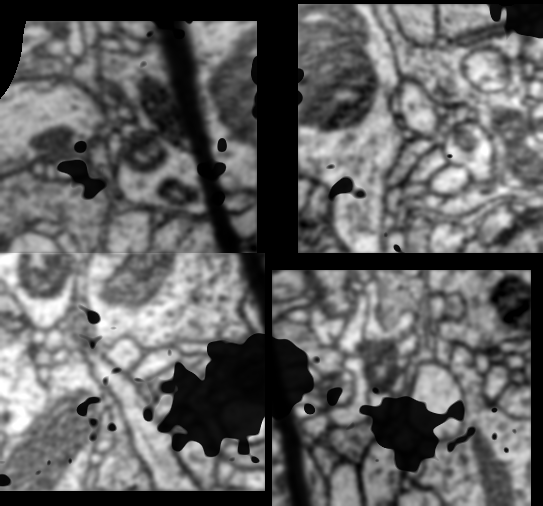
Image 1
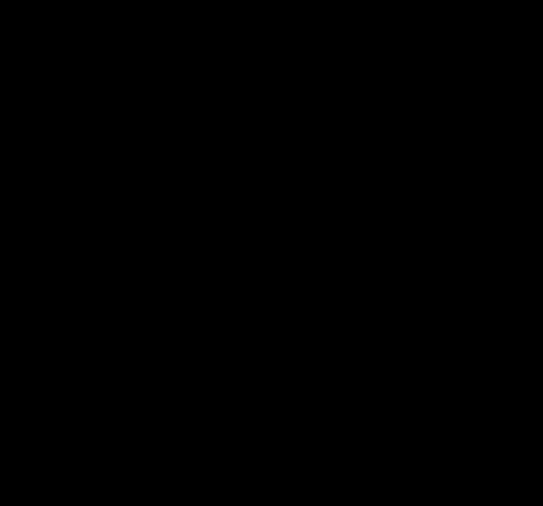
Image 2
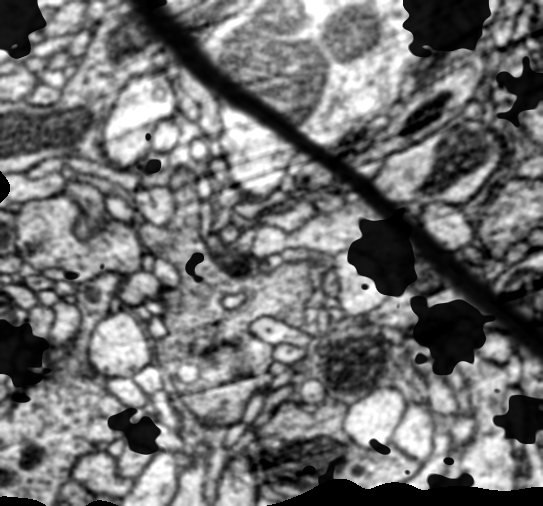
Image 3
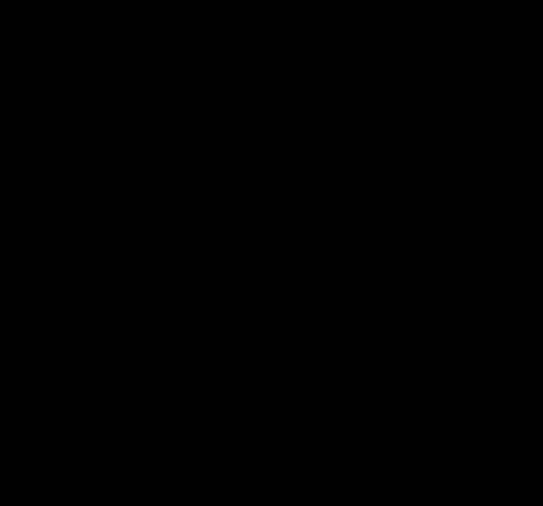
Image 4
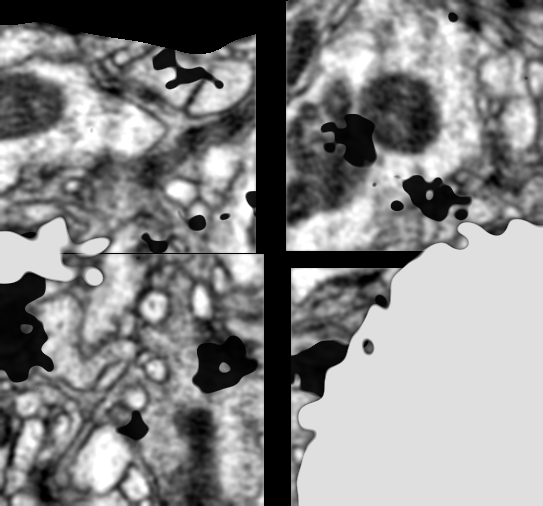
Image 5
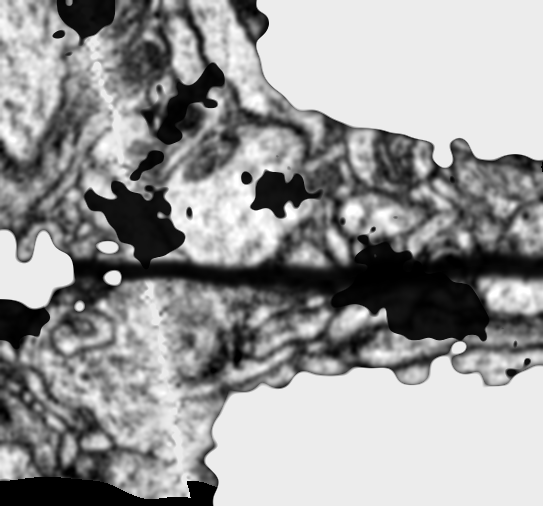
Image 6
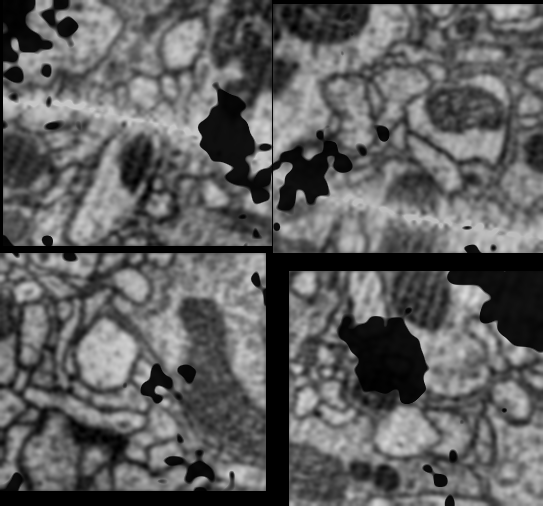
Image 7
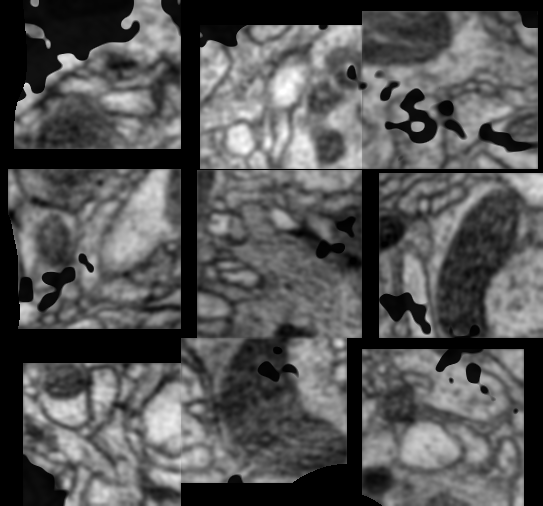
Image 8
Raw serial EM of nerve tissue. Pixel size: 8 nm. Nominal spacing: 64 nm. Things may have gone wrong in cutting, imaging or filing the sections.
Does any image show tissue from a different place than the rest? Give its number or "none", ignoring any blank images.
6

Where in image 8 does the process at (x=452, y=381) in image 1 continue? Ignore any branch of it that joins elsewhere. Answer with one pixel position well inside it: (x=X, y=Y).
(x=174, y=420)

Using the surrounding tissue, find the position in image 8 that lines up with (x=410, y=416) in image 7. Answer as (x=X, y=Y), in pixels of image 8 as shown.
(x=432, y=433)

